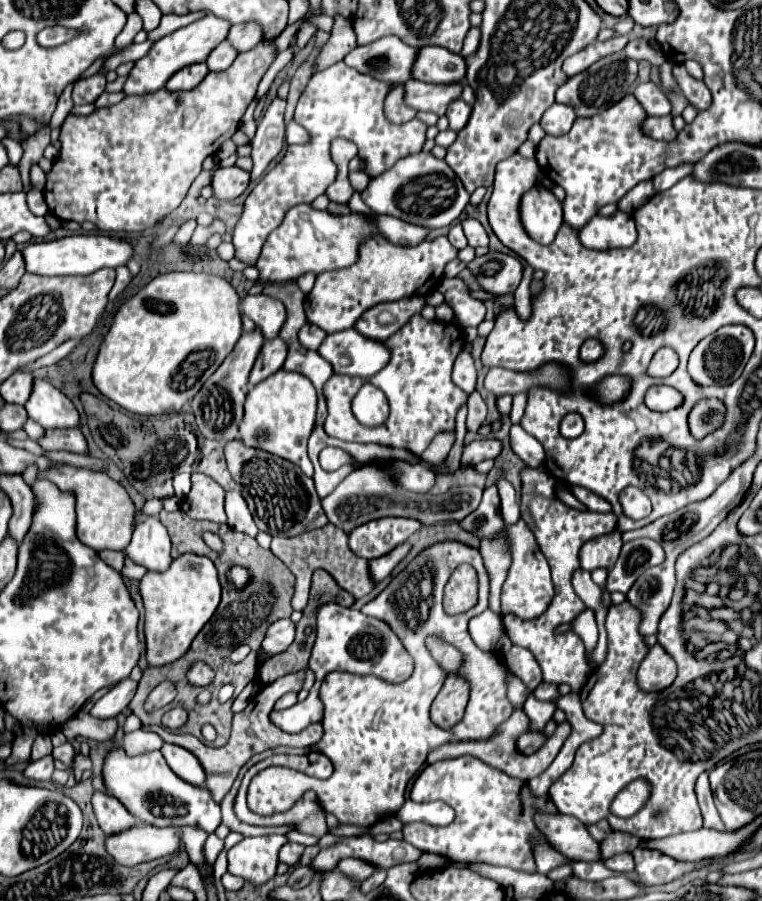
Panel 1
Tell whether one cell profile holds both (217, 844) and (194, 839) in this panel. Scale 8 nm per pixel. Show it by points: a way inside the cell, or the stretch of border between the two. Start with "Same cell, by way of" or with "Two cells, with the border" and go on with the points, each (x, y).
Two cells, with the border (208, 834), (208, 837), (203, 847), (203, 855), (207, 865), (210, 867)

